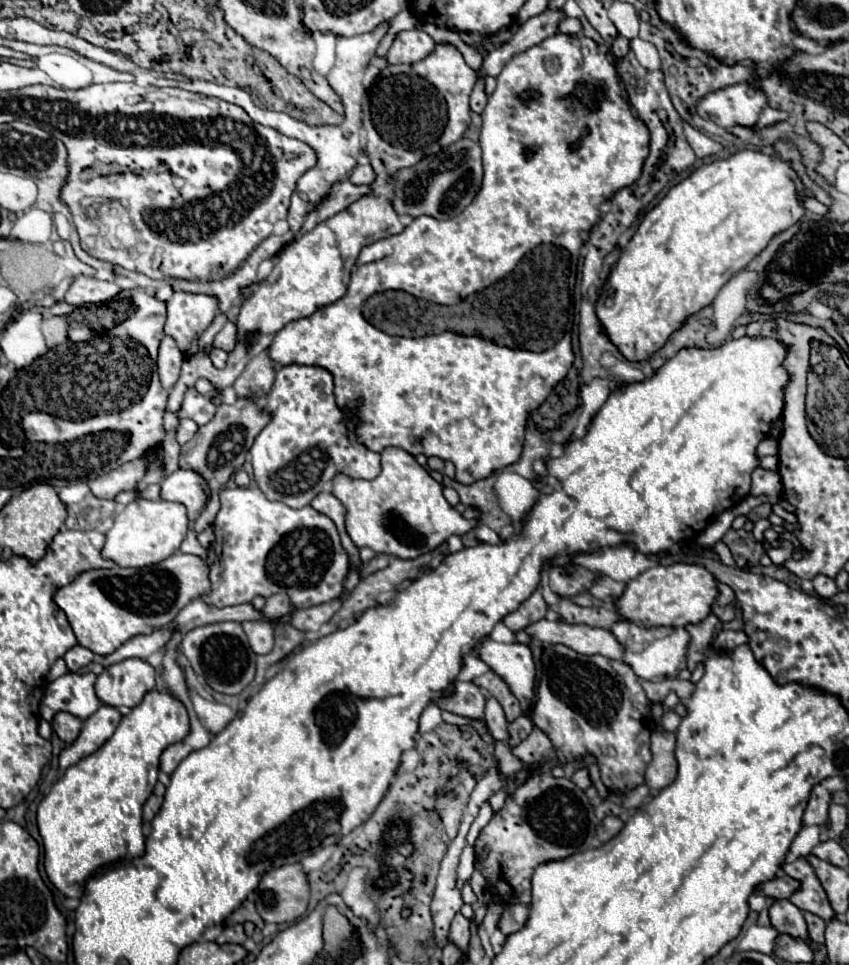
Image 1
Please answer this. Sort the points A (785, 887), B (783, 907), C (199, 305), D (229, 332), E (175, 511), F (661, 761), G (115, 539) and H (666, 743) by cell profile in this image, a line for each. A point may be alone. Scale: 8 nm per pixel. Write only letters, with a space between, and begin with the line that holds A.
A
B
C
D
E G
F H

